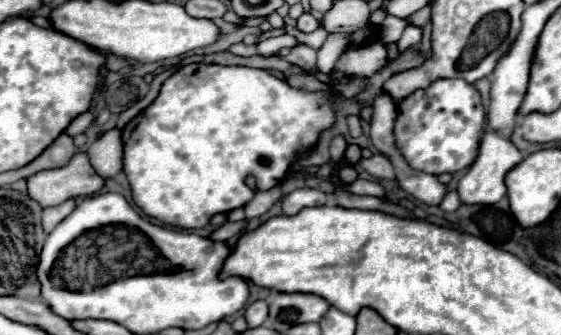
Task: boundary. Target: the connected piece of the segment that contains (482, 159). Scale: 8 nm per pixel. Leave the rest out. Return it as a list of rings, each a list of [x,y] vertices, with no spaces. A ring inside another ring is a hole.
[[[488,130],[480,142],[480,154],[476,158],[476,162],[466,170],[466,174],[460,178],[458,182],[458,196],[462,200],[462,204],[484,204],[484,206],[492,206],[496,202],[500,202],[500,198],[506,194],[506,184],[504,184],[504,176],[524,160],[524,154],[508,140],[502,138],[502,134],[494,134],[492,130]]]

